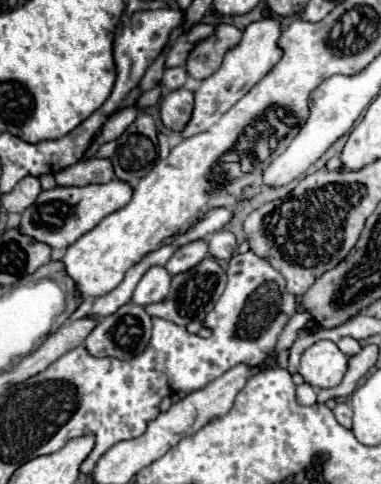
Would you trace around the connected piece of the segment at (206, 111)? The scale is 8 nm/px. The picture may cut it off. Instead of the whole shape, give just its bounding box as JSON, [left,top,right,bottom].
[180,16,282,138]

